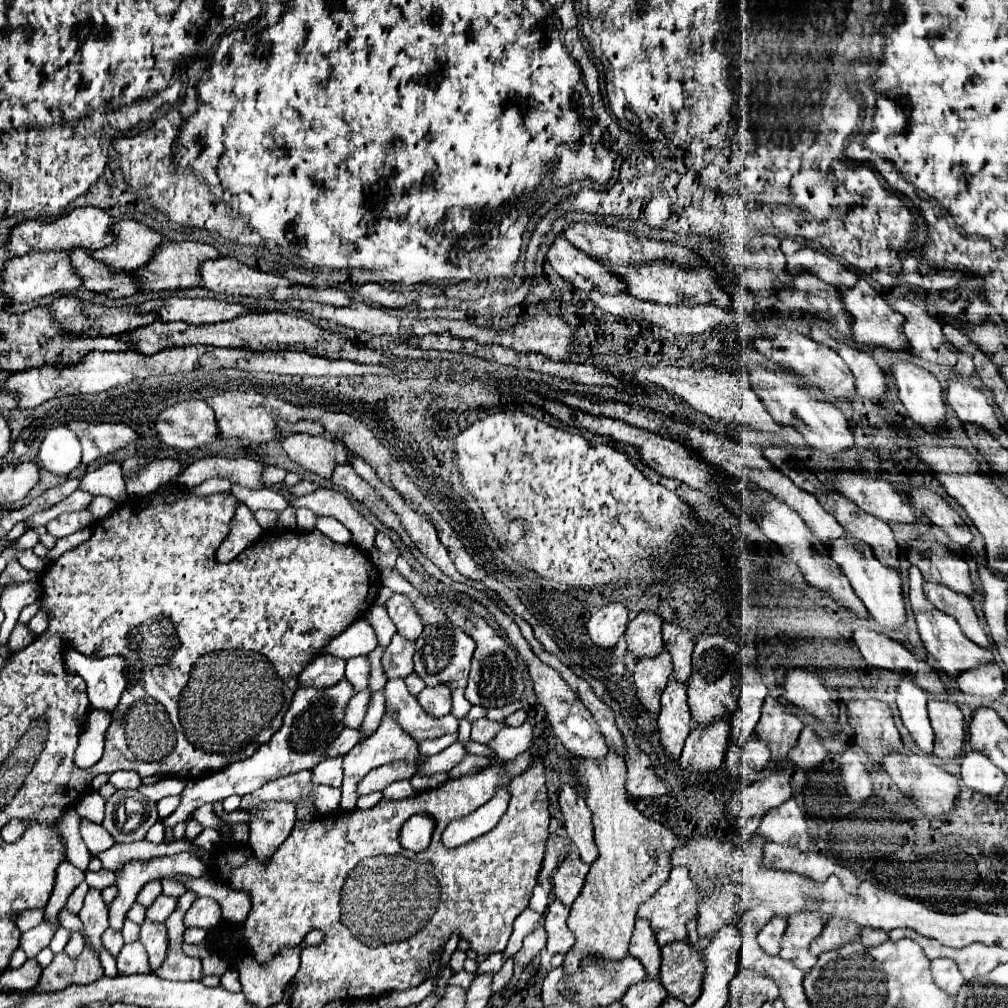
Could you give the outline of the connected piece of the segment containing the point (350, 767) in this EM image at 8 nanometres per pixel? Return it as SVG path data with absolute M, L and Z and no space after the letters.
M387 710L383 720L381 720L381 726L377 728L377 732L367 738L367 742L355 746L355 750L351 750L349 754L345 754L345 762L343 762L343 770L345 770L345 778L343 778L343 798L341 798L341 810L345 812L351 812L355 810L355 804L357 804L357 786L359 786L359 780L373 768L377 766L383 766L383 764L389 764L389 762L397 762L397 760L415 760L419 756L419 750L415 746L415 740L409 738L401 724L395 720L397 712L395 710Z

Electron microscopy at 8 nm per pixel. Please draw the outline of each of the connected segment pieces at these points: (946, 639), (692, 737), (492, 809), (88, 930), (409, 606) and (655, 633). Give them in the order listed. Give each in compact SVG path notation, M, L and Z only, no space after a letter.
M911 566L909 568L909 592L911 592L911 610L915 614L915 620L917 620L917 628L919 628L919 636L923 640L923 646L925 650L937 660L939 668L943 672L947 672L949 676L955 676L967 668L975 668L983 662L993 662L993 654L991 650L985 650L981 646L977 646L975 642L971 642L959 628L959 624L955 622L955 618L951 618L949 614L943 614L939 612L923 594L923 576L919 572L917 566Z
M729 716L693 728L685 740L685 748L679 758L681 768L691 768L695 772L709 772L719 768L729 746L729 730Z
M503 788L497 790L495 798L491 798L487 804L483 804L479 810L469 814L469 818L463 818L459 822L451 822L447 830L443 832L443 844L445 846L459 846L467 840L473 840L497 826L501 816L505 814L509 804L509 792Z
M89 888L83 908L79 912L79 918L85 926L85 942L93 952L99 952L103 948L101 944L101 932L109 926L107 924L107 906L101 898L101 890Z
M393 594L385 604L397 632L403 634L407 640L417 640L423 632L423 620L419 618L415 604L405 594Z
M639 612L627 624L627 650L635 654L635 658L643 656L657 656L663 648L663 634L661 634L663 618L655 612Z

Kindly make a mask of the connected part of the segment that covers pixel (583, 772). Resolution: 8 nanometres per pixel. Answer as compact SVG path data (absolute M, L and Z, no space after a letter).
M611 750L603 766L595 766L595 762L577 758L573 762L573 772L579 778L579 784L587 790L587 804L593 812L595 844L599 856L591 864L585 886L579 898L573 902L567 920L569 930L575 934L575 944L563 962L567 974L577 972L589 954L607 962L621 962L627 956L629 940L635 928L637 906L669 878L671 844L681 844L681 840L669 828L645 818L633 804L629 804L625 790L627 770L623 758L615 758Z

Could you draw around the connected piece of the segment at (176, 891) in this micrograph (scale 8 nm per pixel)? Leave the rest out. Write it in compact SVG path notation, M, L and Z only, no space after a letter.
M163 880L161 886L163 886L163 894L167 894L167 896L175 896L175 898L187 890L183 884L173 882L173 880Z

